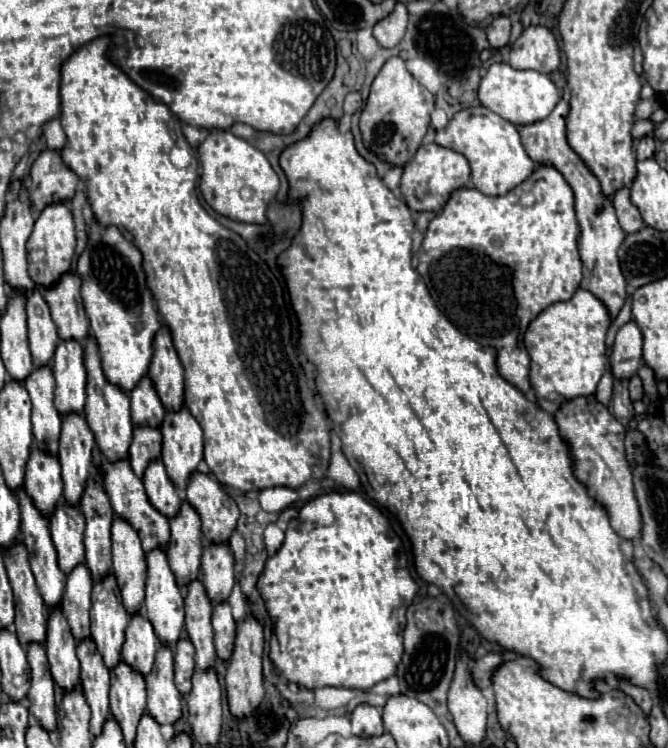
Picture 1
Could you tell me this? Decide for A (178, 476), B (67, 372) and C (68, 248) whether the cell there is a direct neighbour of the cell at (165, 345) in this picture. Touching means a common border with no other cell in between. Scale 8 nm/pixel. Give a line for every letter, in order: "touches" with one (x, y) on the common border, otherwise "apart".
A: touches (173, 409)
B: apart
C: apart

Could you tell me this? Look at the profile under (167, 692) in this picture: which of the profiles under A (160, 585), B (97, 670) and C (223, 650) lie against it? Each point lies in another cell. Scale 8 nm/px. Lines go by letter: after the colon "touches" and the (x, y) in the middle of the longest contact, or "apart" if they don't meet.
A: touches (167, 644)
B: apart
C: apart

